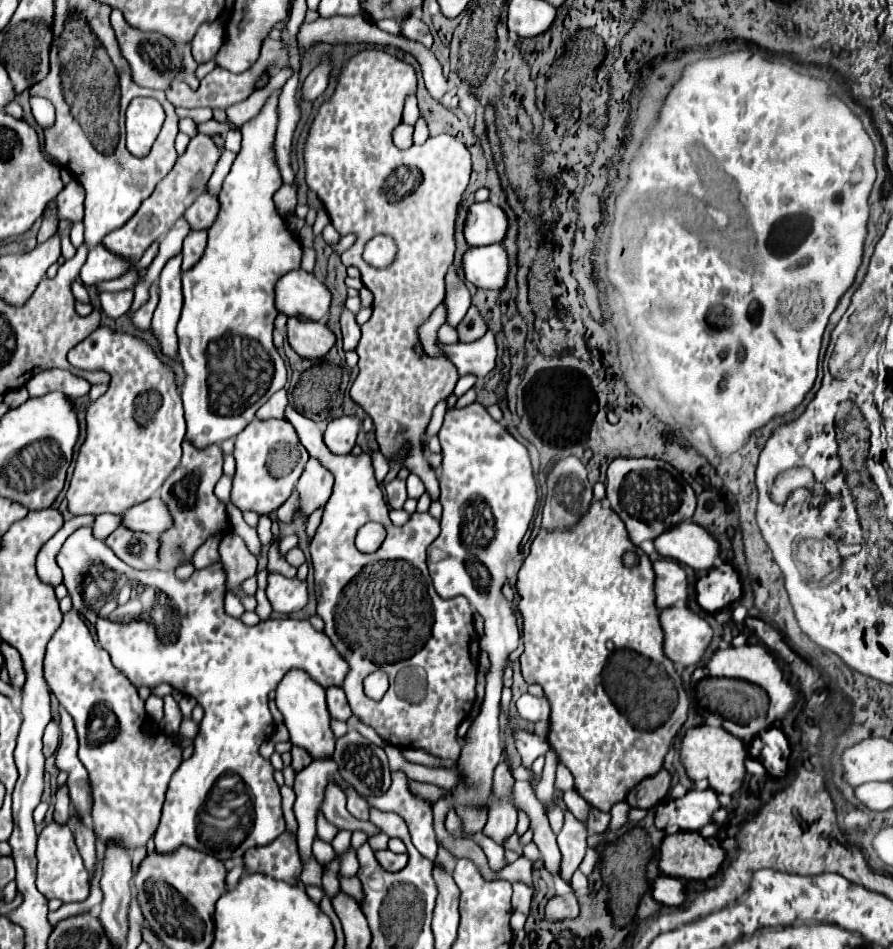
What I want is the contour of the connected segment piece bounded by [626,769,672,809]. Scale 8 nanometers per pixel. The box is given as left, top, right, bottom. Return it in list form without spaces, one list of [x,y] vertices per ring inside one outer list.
[[[662,769],[654,777],[648,777],[642,783],[638,783],[634,791],[626,797],[626,801],[638,809],[650,809],[668,795],[670,783],[672,783],[672,775],[666,769]]]

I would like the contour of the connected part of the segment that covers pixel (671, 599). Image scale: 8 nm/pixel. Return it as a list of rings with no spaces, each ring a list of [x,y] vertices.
[[[658,559],[654,561],[656,571],[656,607],[664,611],[666,607],[674,607],[688,601],[688,577],[678,561]]]

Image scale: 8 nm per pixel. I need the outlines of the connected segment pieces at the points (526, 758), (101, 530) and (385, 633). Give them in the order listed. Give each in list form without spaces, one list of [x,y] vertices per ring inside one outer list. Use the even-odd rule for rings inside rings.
[[[524,731],[516,733],[516,747],[518,747],[518,753],[522,755],[522,765],[526,765],[526,767],[530,767],[536,757],[544,755],[550,749],[546,737],[530,735]]]
[[[112,513],[98,515],[94,521],[94,535],[98,539],[106,539],[120,523],[122,523],[122,515],[112,515]]]
[[[292,407],[286,409],[286,419],[294,423],[294,429],[298,431],[300,443],[306,447],[306,451],[312,457],[320,459],[320,463],[326,469],[330,469],[334,475],[334,489],[326,503],[322,523],[310,543],[310,555],[314,565],[318,615],[326,623],[324,633],[330,637],[338,653],[344,655],[344,659],[350,663],[350,673],[346,675],[342,689],[348,697],[352,713],[358,715],[370,727],[374,727],[376,733],[386,743],[400,749],[422,749],[434,755],[436,759],[448,761],[452,765],[454,761],[458,761],[458,755],[460,755],[460,743],[456,739],[458,725],[466,719],[466,711],[472,709],[472,703],[476,699],[474,685],[476,685],[478,659],[472,651],[472,645],[478,635],[474,631],[472,609],[468,599],[466,597],[442,599],[434,591],[434,585],[430,583],[430,575],[426,567],[426,549],[438,537],[440,521],[430,513],[414,513],[406,525],[394,527],[392,521],[388,519],[388,505],[384,503],[384,495],[378,487],[378,481],[374,479],[372,459],[366,453],[358,457],[334,455],[326,447],[324,433],[318,429],[318,425],[312,419],[306,419],[298,411],[294,411]],[[368,521],[376,521],[386,529],[386,539],[376,553],[360,553],[354,545],[356,531]],[[406,665],[424,667],[424,671],[428,673],[428,693],[426,693],[426,699],[418,705],[402,701],[394,693],[394,677]],[[376,669],[382,669],[390,675],[390,689],[386,691],[382,701],[372,701],[362,691],[362,679]]]

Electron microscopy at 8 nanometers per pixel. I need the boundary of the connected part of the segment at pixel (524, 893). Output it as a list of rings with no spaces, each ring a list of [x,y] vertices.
[[[514,883],[514,895],[512,895],[512,907],[524,915],[530,911],[530,899],[532,899],[532,889],[524,883]]]

